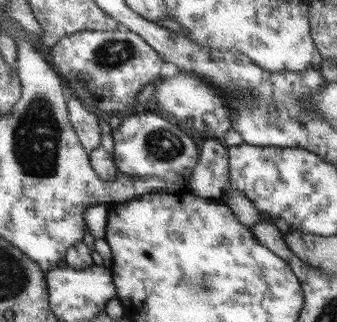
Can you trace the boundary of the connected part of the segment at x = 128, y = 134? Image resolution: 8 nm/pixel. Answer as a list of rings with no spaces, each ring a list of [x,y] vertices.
[[[132,113],[121,119],[121,125],[113,129],[113,140],[116,169],[135,177],[155,176],[184,183],[191,178],[193,169],[198,164],[197,157],[200,157],[197,143],[187,133],[155,113]]]

